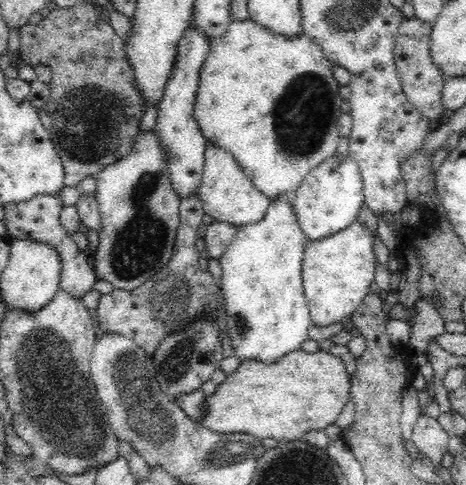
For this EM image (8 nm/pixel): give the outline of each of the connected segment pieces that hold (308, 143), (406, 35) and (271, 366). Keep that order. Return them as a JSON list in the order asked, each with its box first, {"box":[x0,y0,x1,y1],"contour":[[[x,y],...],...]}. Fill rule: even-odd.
[{"box":[194,18,345,198],"contour":[[[250,18],[232,20],[226,32],[211,41],[212,48],[200,70],[194,108],[200,130],[208,141],[236,157],[248,179],[264,195],[270,198],[280,193],[293,195],[308,172],[337,153],[340,138],[337,121],[345,100],[332,73],[333,62],[324,57],[324,51],[308,33],[285,35]]]},{"box":[393,16,446,122],"contour":[[[416,16],[411,18],[404,17],[395,36],[393,55],[398,76],[408,102],[414,108],[417,108],[428,121],[436,122],[446,114],[446,107],[442,103],[445,76],[440,72],[440,67],[432,61],[430,52],[432,28],[432,23]]]},{"box":[193,350,351,441],"contour":[[[294,350],[276,362],[262,360],[242,360],[238,369],[216,388],[216,391],[202,403],[203,413],[193,421],[219,434],[250,433],[258,439],[277,438],[282,441],[301,440],[309,428],[322,429],[337,420],[343,406],[351,399],[351,377],[344,363],[326,352],[309,354],[304,350]]]}]

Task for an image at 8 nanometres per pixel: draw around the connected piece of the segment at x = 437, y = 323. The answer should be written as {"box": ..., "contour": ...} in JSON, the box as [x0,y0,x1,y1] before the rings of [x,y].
{"box":[408,299,447,354],"contour":[[[426,299],[418,300],[414,307],[419,316],[415,326],[411,327],[411,339],[408,348],[417,354],[424,354],[428,350],[428,339],[437,338],[447,332],[445,321],[436,308],[430,308]]]}

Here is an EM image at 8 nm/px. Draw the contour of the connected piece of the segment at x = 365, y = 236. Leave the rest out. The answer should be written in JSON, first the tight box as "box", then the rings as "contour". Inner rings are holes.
{"box":[302,220,378,326],"contour":[[[356,220],[340,232],[307,244],[303,256],[302,284],[314,326],[341,323],[344,317],[352,315],[368,292],[373,290],[378,266],[374,253],[376,235],[376,230]]]}

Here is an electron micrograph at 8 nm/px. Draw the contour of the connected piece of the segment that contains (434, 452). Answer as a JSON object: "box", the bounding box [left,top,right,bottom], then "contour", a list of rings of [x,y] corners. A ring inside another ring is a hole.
{"box":[412,415,448,465],"contour":[[[419,415],[414,423],[412,441],[435,465],[440,464],[447,454],[448,438],[448,431],[440,425],[436,417]]]}

